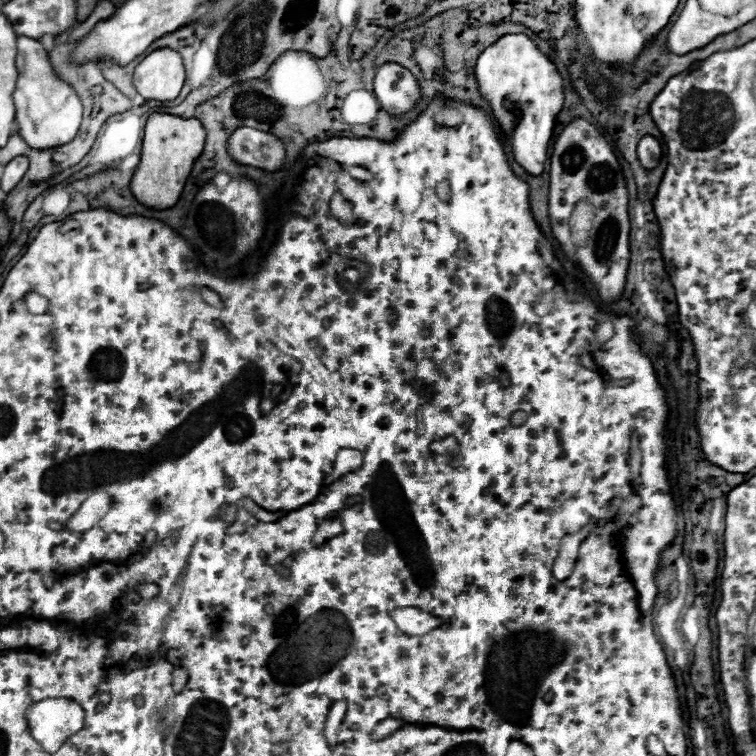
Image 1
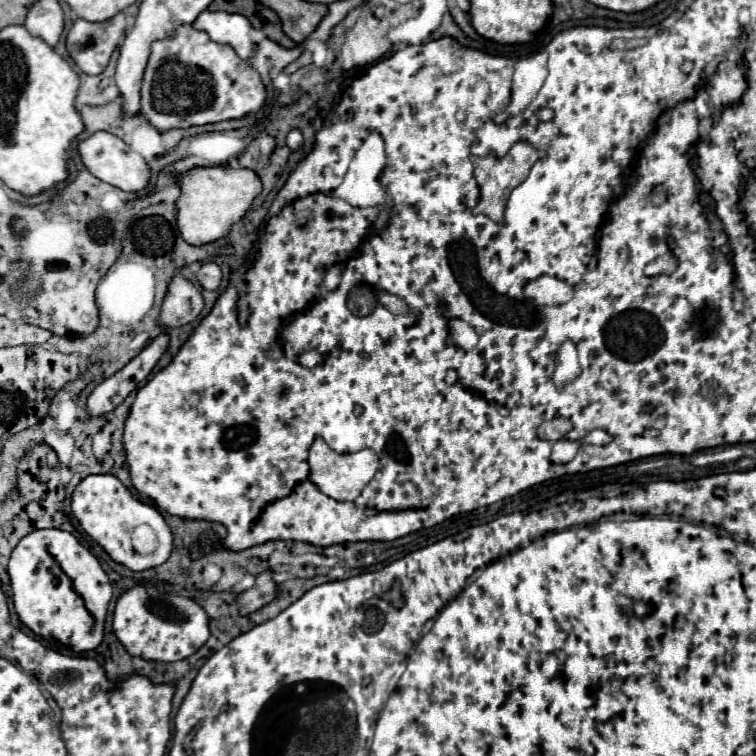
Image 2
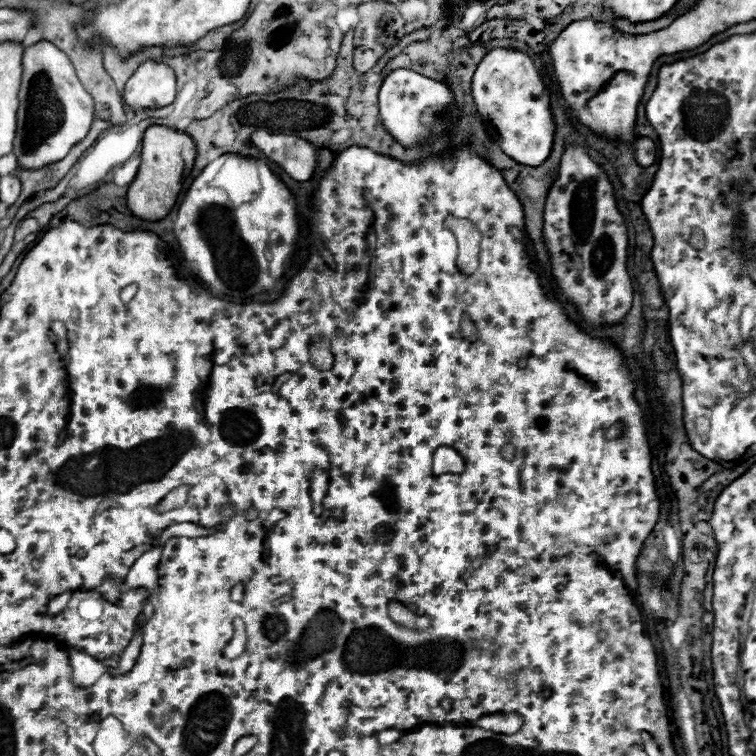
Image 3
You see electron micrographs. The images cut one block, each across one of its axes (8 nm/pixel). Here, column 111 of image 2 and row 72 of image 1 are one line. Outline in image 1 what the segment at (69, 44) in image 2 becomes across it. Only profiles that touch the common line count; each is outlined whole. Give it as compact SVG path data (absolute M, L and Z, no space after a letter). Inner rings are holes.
M18 36L18 82L14 90L16 104L16 124L22 140L34 150L50 150L62 144L68 144L76 138L78 128L82 124L82 102L74 88L62 80L50 62L50 56L42 42Z

